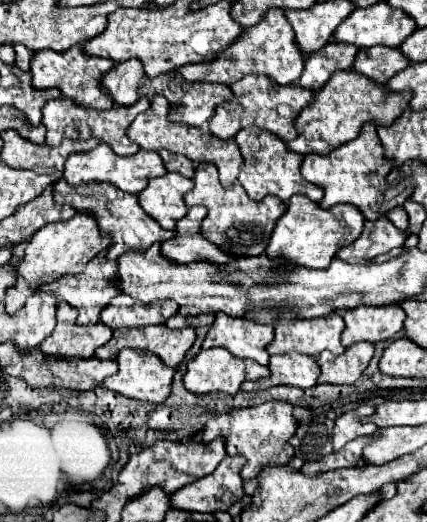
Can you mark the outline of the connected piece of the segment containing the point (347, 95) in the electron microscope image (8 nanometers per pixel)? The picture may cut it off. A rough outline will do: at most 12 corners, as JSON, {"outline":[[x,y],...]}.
{"outline":[[335,72],[295,120],[293,152],[326,155],[363,124],[391,126],[411,92],[387,96]]}

